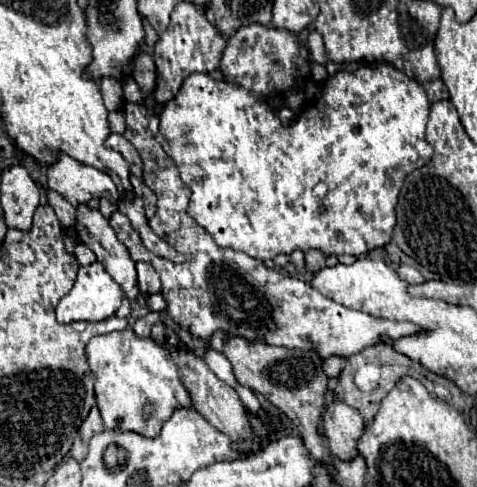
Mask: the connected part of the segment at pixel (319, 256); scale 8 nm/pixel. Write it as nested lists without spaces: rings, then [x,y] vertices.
[[[316,250],[306,252],[306,272],[316,274],[316,272],[322,270],[324,266],[326,266],[326,258],[324,258],[322,252],[316,252]]]

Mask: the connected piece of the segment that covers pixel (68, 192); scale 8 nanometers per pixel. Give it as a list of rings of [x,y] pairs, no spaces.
[[[60,156],[56,164],[48,166],[48,186],[72,206],[86,204],[90,198],[108,198],[110,202],[118,198],[118,190],[106,172],[80,164],[70,156]]]

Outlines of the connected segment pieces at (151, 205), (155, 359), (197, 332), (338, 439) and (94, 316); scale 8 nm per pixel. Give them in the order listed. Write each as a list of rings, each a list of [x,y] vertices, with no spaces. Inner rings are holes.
[[[132,176],[130,182],[132,182],[132,188],[134,188],[134,194],[138,194],[144,200],[146,218],[152,218],[156,214],[156,194],[142,180],[138,180],[136,176]]]
[[[126,328],[124,332],[112,332],[108,336],[94,336],[86,346],[86,356],[90,370],[96,376],[96,404],[104,418],[104,424],[108,430],[124,430],[124,432],[136,432],[144,438],[158,438],[164,422],[178,410],[178,408],[194,408],[190,392],[184,388],[184,384],[178,378],[176,364],[166,356],[166,352],[154,344],[150,338],[136,338],[132,334],[132,328]],[[150,404],[152,412],[150,416],[144,416],[144,406]]]
[[[126,102],[122,110],[128,122],[124,136],[136,146],[144,162],[142,180],[158,194],[158,216],[150,220],[150,226],[162,240],[166,240],[188,260],[184,264],[172,264],[164,258],[154,256],[140,244],[142,240],[138,232],[120,212],[112,214],[110,226],[116,230],[118,240],[128,248],[132,260],[150,262],[154,266],[162,280],[162,296],[168,302],[168,314],[176,324],[188,328],[190,334],[198,338],[208,338],[212,332],[224,330],[250,340],[264,340],[274,346],[316,350],[324,358],[330,358],[334,354],[352,356],[364,350],[368,344],[380,340],[384,334],[400,338],[416,332],[416,326],[408,322],[392,322],[366,316],[364,312],[352,312],[342,304],[328,300],[316,288],[298,278],[290,278],[274,268],[266,268],[260,260],[250,258],[244,252],[220,248],[186,212],[190,190],[184,186],[174,162],[166,156],[156,140],[158,116],[148,114],[144,104]],[[182,270],[188,270],[188,274],[180,276]]]
[[[338,400],[328,404],[328,410],[324,414],[324,434],[334,458],[342,462],[354,460],[360,454],[358,442],[364,436],[364,428],[364,420],[354,408]]]
[[[92,262],[88,266],[80,266],[78,270],[78,278],[70,290],[70,294],[66,294],[58,306],[56,306],[56,318],[62,322],[62,324],[68,324],[68,322],[76,322],[76,320],[104,320],[108,316],[112,316],[118,308],[120,308],[120,302],[124,298],[124,292],[120,288],[120,284],[116,284],[108,272],[102,268],[100,262]]]

